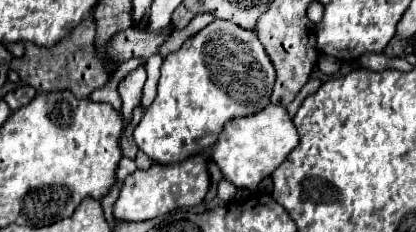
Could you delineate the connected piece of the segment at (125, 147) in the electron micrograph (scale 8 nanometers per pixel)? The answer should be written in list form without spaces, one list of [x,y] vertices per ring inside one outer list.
[[[134,116],[132,122],[130,122],[130,126],[124,130],[124,134],[122,134],[122,138],[120,138],[120,148],[122,148],[122,154],[124,154],[126,158],[136,158],[138,146],[136,146],[136,142],[134,142],[134,138],[132,138],[132,132],[134,132],[134,128],[138,126],[140,118],[142,118],[142,116]]]

